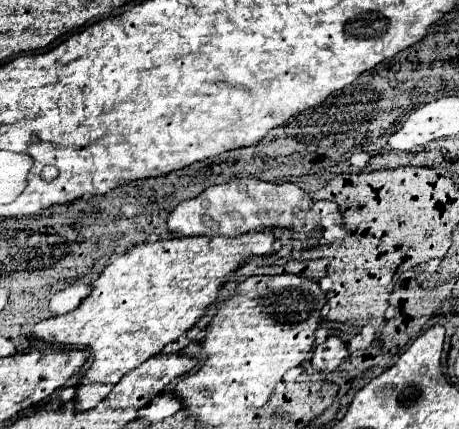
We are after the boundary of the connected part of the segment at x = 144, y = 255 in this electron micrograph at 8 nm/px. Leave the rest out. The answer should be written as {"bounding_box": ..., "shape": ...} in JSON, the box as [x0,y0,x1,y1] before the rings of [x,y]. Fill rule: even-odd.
{"bounding_box":[28,231,274,411],"shape":[[[258,231],[258,233],[244,233],[244,235],[234,237],[234,239],[224,239],[224,237],[174,237],[174,239],[160,239],[160,241],[152,243],[152,245],[148,245],[148,243],[136,245],[132,251],[126,251],[122,257],[118,257],[114,263],[110,263],[110,265],[98,275],[98,279],[92,281],[92,293],[90,293],[88,297],[84,297],[84,303],[80,303],[72,313],[56,315],[56,317],[50,317],[50,319],[44,319],[44,321],[36,323],[36,325],[32,327],[32,333],[30,333],[28,339],[30,339],[32,343],[42,341],[42,343],[74,345],[74,347],[78,347],[78,349],[86,349],[86,351],[92,355],[92,357],[90,357],[90,359],[92,359],[92,361],[90,361],[90,367],[88,367],[88,371],[80,377],[80,385],[76,387],[76,397],[74,397],[76,409],[84,409],[84,411],[86,411],[86,409],[92,409],[94,405],[98,405],[98,403],[112,391],[112,387],[120,381],[122,375],[126,375],[130,369],[142,365],[142,363],[144,363],[146,359],[150,359],[152,355],[160,353],[164,345],[176,341],[184,331],[188,331],[188,329],[204,315],[204,309],[206,309],[210,303],[216,301],[218,291],[220,291],[220,287],[222,287],[226,275],[230,275],[242,261],[246,261],[246,259],[252,257],[252,255],[270,255],[270,253],[274,253],[272,241],[274,241],[274,235],[272,235],[270,231]]]}

